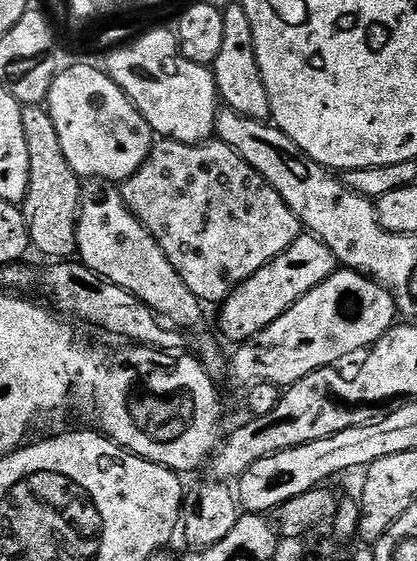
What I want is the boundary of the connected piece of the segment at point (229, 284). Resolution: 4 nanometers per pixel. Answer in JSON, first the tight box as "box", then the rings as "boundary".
{"box":[119,139,302,302],"boundary":[[[157,139],[148,152],[146,162],[130,179],[119,185],[126,206],[146,226],[162,246],[162,254],[178,270],[178,278],[190,286],[201,302],[223,302],[236,287],[246,282],[262,266],[281,256],[302,235],[302,225],[294,210],[282,202],[278,190],[218,139],[202,144],[183,144],[177,140]]]}

